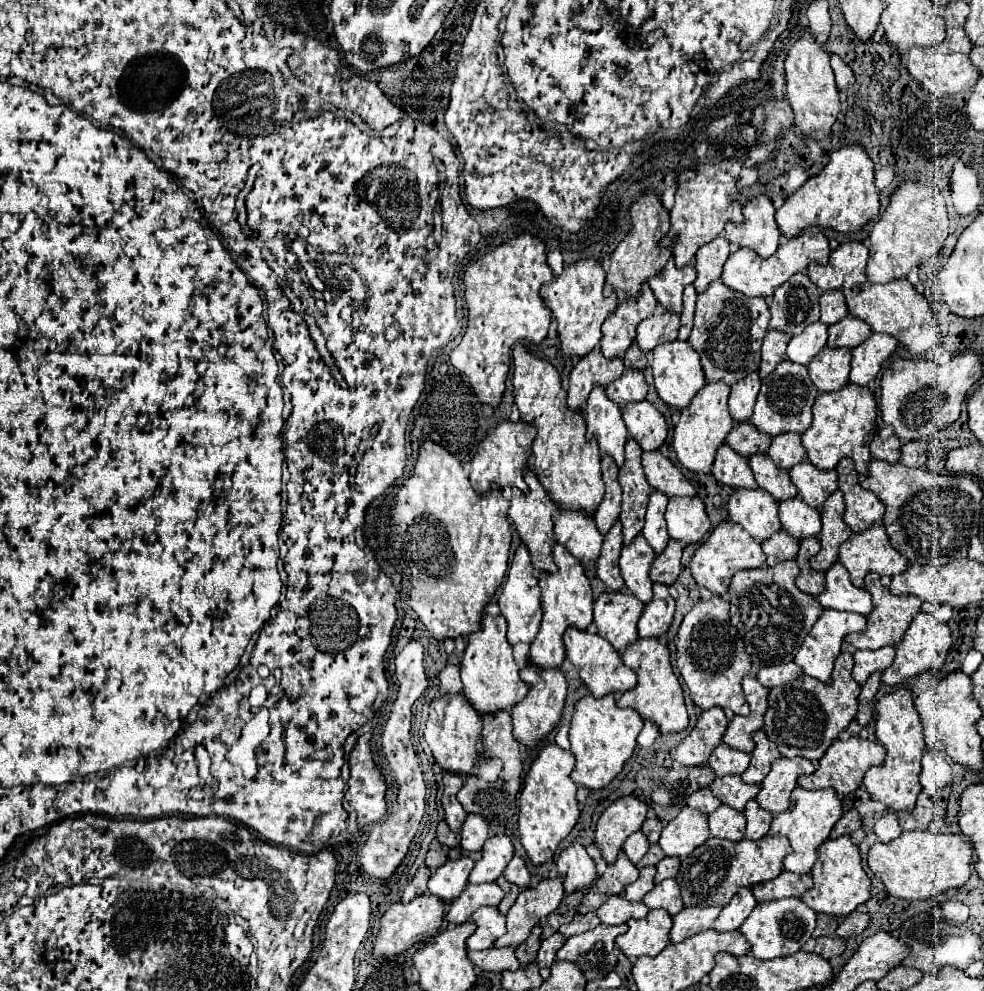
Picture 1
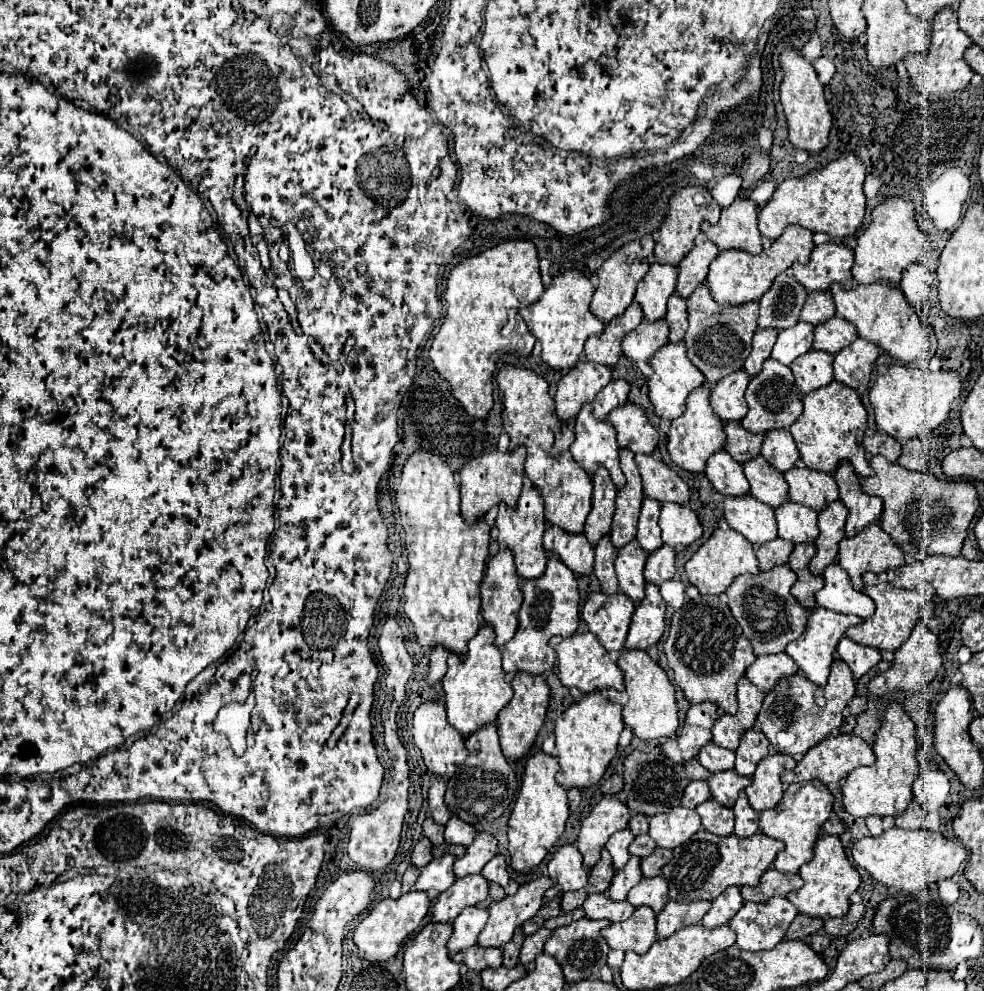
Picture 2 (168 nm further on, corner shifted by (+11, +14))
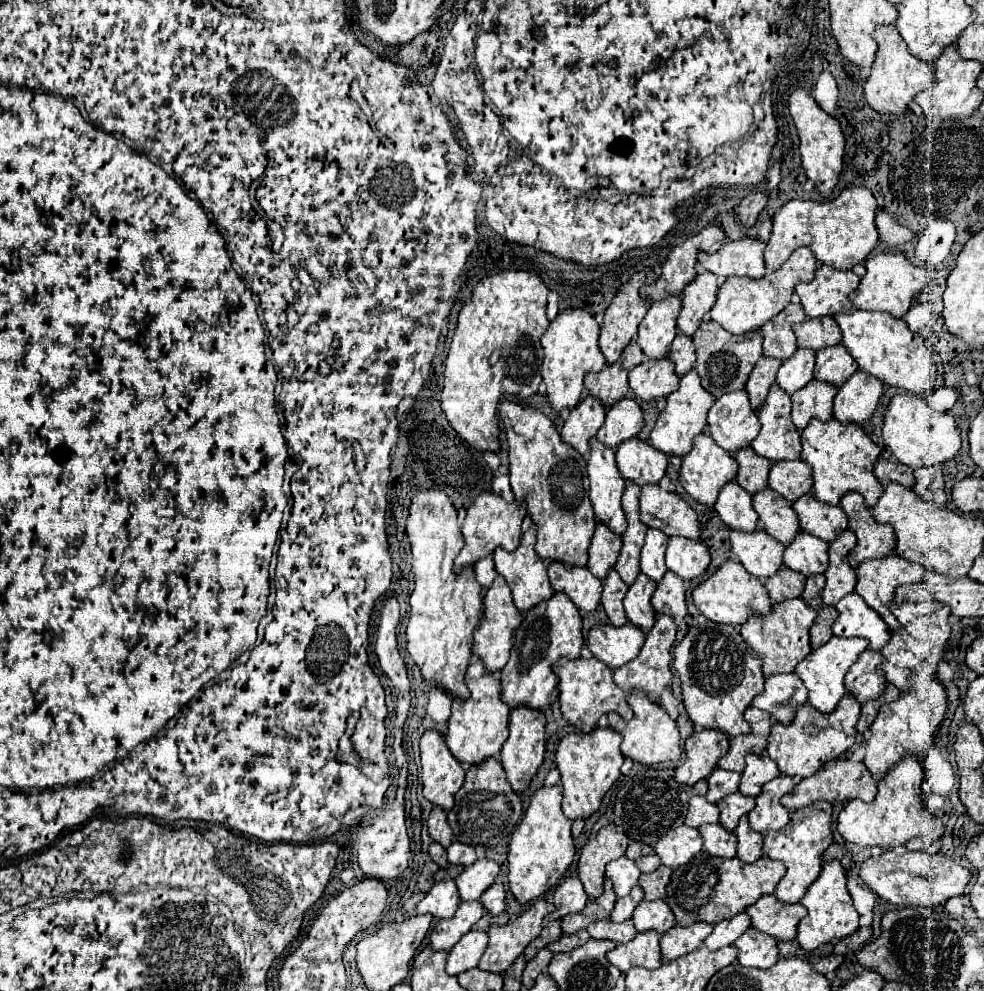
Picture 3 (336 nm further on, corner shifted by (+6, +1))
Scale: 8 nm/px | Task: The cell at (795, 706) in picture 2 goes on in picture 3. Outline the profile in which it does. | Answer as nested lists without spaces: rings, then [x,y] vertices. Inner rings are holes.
[[[851,695],[843,697],[843,701],[839,703],[839,709],[835,709],[835,713],[829,713],[829,715],[823,715],[817,709],[813,709],[809,703],[805,703],[803,709],[799,709],[799,713],[795,715],[795,721],[791,723],[791,727],[785,727],[779,723],[771,727],[767,753],[777,763],[783,775],[797,777],[797,779],[811,777],[827,761],[841,757],[855,743],[855,735],[857,735],[855,725],[859,719],[859,711],[861,711],[861,705]]]

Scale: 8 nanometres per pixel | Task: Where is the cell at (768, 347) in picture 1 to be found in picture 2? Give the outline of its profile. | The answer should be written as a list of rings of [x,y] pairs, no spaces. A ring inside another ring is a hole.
[[[758,328],[754,332],[752,352],[750,352],[750,356],[746,358],[746,364],[744,364],[744,370],[750,376],[756,376],[762,370],[764,360],[770,358],[770,352],[772,352],[772,346],[776,342],[776,336],[778,336],[778,332],[774,328]]]

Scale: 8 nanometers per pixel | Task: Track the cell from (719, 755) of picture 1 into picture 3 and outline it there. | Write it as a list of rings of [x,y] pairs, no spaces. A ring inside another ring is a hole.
[[[715,769],[711,773],[709,781],[709,791],[707,791],[707,801],[717,803],[719,799],[723,799],[729,793],[737,791],[741,775],[739,773],[731,773],[731,771],[723,771],[723,769]]]

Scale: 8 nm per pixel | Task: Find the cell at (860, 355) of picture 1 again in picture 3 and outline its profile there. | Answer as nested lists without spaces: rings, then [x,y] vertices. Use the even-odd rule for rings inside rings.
[[[857,371],[851,381],[847,381],[847,385],[839,387],[835,395],[833,415],[843,425],[863,425],[875,413],[881,395],[883,383],[875,381],[875,377],[867,377],[867,373]]]

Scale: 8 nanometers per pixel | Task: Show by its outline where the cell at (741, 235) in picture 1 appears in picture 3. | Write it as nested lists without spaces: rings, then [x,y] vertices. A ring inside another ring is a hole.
[[[739,239],[723,245],[717,253],[699,253],[699,263],[717,277],[751,277],[761,279],[765,275],[763,261],[765,243],[757,239]]]

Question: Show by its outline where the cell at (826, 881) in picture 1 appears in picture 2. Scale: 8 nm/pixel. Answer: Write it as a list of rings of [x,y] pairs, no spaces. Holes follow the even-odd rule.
[[[822,836],[818,838],[814,846],[814,858],[806,862],[800,868],[800,876],[804,880],[804,886],[798,890],[792,890],[788,894],[788,900],[798,908],[800,914],[816,916],[816,918],[842,918],[848,912],[848,898],[852,892],[860,886],[860,874],[850,864],[844,846],[840,842],[840,836]]]

